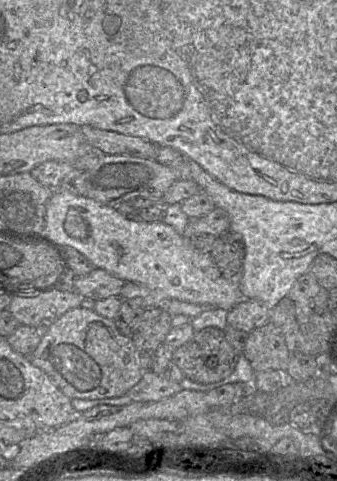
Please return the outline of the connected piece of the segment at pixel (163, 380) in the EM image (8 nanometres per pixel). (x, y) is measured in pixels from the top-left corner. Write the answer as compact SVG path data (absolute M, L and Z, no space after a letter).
M146 371L142 379L126 395L129 395L133 402L157 402L179 393L182 389L180 383L170 380L165 375Z

